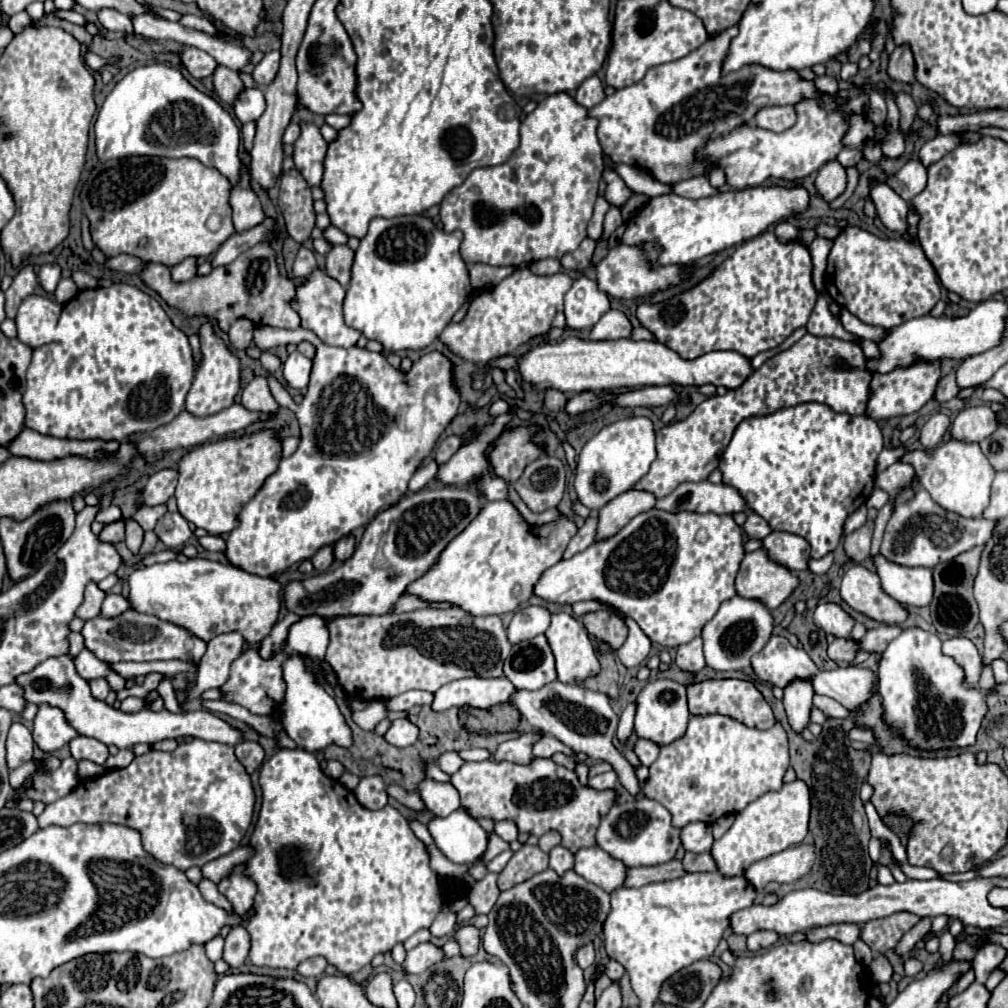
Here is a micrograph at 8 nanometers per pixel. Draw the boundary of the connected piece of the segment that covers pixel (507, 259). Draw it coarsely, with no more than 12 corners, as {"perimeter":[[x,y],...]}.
{"perimeter":[[569,94],[443,198],[467,266],[561,260],[605,164]]}

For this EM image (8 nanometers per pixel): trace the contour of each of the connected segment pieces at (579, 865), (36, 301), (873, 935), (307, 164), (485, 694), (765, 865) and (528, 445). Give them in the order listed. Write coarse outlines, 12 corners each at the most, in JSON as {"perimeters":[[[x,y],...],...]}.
{"perimeters":[[[597,846],[577,850],[573,872],[613,892],[627,868]],[[27,296],[15,316],[17,338],[31,346],[55,340],[61,306]],[[907,912],[871,920],[861,940],[877,954],[895,948],[921,916]],[[299,122],[293,162],[309,186],[321,186],[327,142],[319,128]],[[461,678],[441,686],[433,710],[511,702],[507,678]],[[799,844],[751,864],[757,890],[799,880],[815,864],[815,846]],[[517,428],[491,452],[497,476],[515,482],[541,456],[535,428]]]}

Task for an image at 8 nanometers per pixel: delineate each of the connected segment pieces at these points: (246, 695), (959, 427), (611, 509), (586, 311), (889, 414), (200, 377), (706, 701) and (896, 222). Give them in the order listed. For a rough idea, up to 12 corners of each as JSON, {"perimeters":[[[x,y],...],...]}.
{"perimeters":[[[259,646],[233,660],[221,700],[275,718],[283,704],[283,662],[303,658],[315,682],[325,674],[293,650],[263,660]],[[989,406],[965,408],[951,424],[951,438],[981,442],[995,432]],[[627,490],[597,512],[595,542],[615,536],[655,496]],[[577,278],[565,294],[569,330],[585,330],[609,310],[595,280]],[[939,362],[873,374],[867,416],[919,412],[935,394]],[[211,322],[199,330],[201,362],[185,400],[193,416],[235,402],[241,360]],[[745,680],[687,688],[691,714],[725,714],[771,728],[775,716]],[[885,182],[871,186],[885,228],[909,236],[907,202]]]}

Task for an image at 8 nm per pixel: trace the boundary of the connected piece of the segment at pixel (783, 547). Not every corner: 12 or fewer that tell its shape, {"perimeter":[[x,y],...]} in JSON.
{"perimeter":[[771,532],[761,540],[769,560],[793,572],[807,570],[805,538]]}

